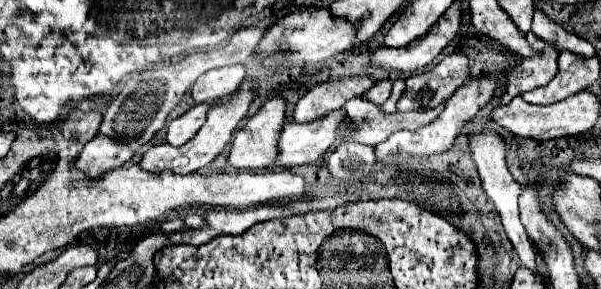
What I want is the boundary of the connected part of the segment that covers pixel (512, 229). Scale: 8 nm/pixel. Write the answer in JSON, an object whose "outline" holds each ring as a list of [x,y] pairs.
{"outline":[[[482,130],[478,132],[476,136],[472,136],[472,142],[470,142],[470,148],[472,148],[472,158],[478,166],[478,172],[480,172],[480,178],[482,178],[482,186],[488,194],[488,198],[492,200],[492,204],[496,206],[500,218],[502,218],[502,224],[504,224],[504,230],[510,238],[510,242],[514,244],[514,250],[518,252],[520,256],[520,264],[532,272],[538,270],[538,264],[536,264],[536,252],[524,232],[524,226],[520,222],[520,212],[518,212],[518,198],[520,198],[520,192],[522,192],[522,186],[512,178],[512,174],[508,172],[508,166],[506,166],[506,144],[500,140],[500,136],[492,130]]]}

